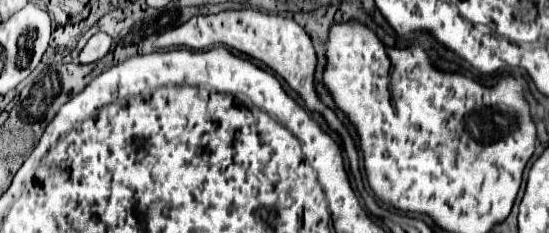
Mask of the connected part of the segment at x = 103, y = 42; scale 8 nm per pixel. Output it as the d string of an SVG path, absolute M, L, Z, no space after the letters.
M95 33L87 45L81 49L79 57L77 57L77 63L95 63L97 59L101 59L111 47L111 37L105 35L105 33Z

